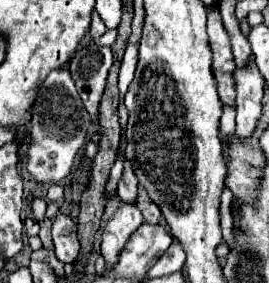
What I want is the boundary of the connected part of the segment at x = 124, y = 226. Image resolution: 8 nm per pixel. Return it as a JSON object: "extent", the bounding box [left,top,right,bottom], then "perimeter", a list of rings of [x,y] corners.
{"extent":[101,204,143,264],"perimeter":[[[125,204],[113,212],[113,216],[107,220],[103,228],[103,240],[101,240],[101,254],[107,264],[115,264],[119,250],[125,246],[127,238],[131,238],[133,230],[143,224],[141,210],[135,204]]]}

